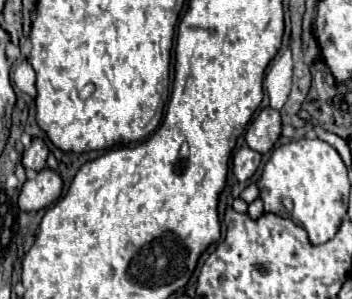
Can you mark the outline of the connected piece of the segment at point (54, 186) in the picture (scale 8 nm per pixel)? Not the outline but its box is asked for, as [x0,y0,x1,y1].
[19,168,61,212]

